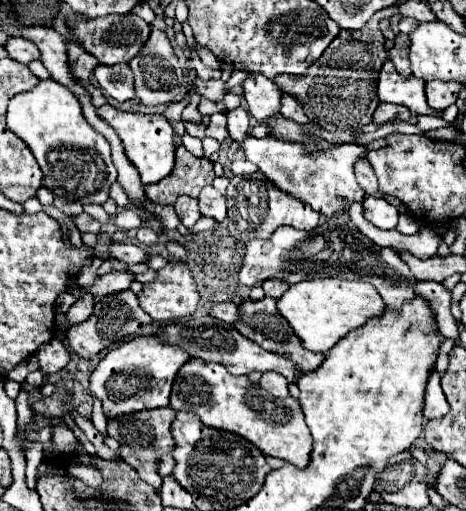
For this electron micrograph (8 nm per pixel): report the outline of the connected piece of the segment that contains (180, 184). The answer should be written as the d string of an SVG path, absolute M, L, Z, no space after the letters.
M186 147L176 149L176 163L172 173L160 183L146 185L146 197L160 205L174 205L180 193L200 193L202 187L212 185L214 169L208 159L198 159Z

